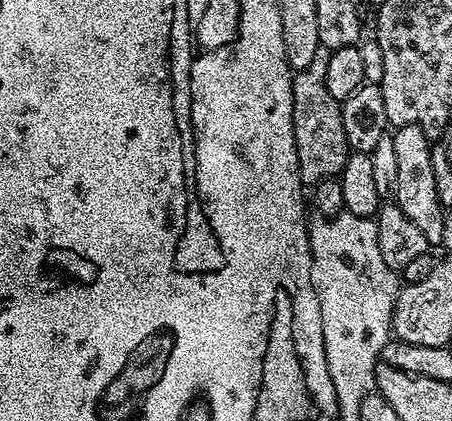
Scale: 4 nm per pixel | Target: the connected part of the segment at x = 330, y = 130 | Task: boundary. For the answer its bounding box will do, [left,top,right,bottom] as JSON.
[293,45,351,184]

